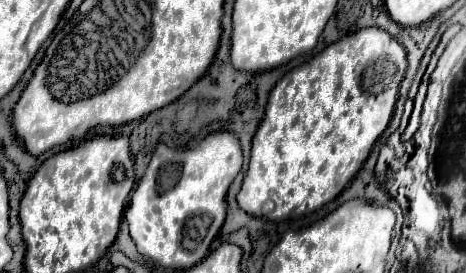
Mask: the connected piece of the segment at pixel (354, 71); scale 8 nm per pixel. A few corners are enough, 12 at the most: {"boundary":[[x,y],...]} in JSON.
{"boundary":[[329,44],[271,90],[237,194],[279,222],[337,198],[385,132],[405,48]]}

